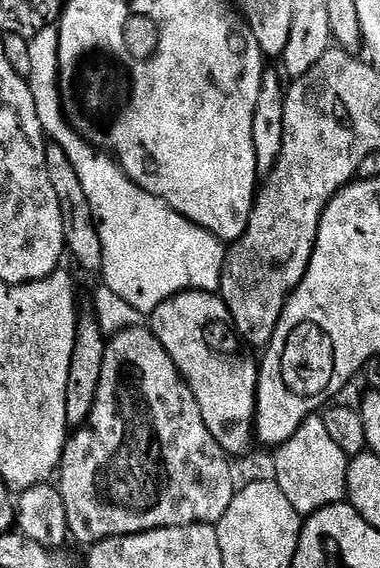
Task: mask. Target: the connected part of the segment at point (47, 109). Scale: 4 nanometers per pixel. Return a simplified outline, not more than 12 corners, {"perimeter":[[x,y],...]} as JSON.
{"perimeter":[[59,28],[27,79],[103,239],[104,288],[152,315],[216,294],[226,246],[143,191],[65,119]]}

